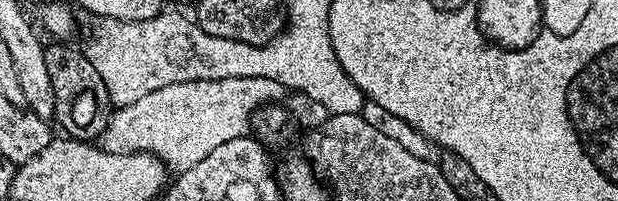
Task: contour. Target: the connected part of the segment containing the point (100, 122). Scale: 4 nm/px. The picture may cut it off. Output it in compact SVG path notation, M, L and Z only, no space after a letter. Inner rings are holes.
M51 42L45 47L45 67L49 70L49 82L53 82L55 99L54 123L64 128L73 140L95 142L100 139L113 113L109 90L101 82L93 62L89 62L86 51L70 48L67 42Z

